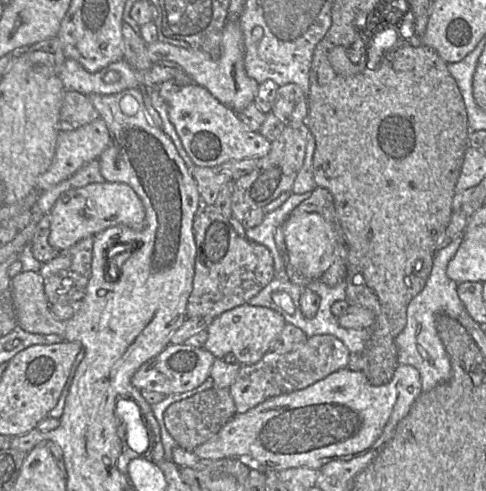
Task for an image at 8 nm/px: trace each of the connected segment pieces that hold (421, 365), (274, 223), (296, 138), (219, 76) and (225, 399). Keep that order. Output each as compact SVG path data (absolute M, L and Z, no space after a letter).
M463 232L459 233L447 246L436 252L426 284L421 292L409 302L406 311L406 325L395 338L398 362L399 364L411 365L418 370L422 392L430 391L451 377L451 362L438 335L435 319L436 314L445 313L458 320L466 311L458 296L458 283L451 280L446 274L447 265L456 254L462 238Z
M291 193L280 207L264 215L261 224L245 230L247 239L265 246L270 251L273 258L274 278L286 277L283 258L278 252L274 240L275 231L301 202L310 197L310 194Z
M306 124L285 126L281 134L271 142L269 153L258 159L257 167L234 180L231 197L233 217L241 222L251 210L263 208L284 192L292 192L294 180L304 163L308 133Z
M229 19L223 29L221 56L212 59L207 52L175 46L159 40L147 44L147 55L153 64L160 61L173 61L191 77L192 81L208 89L221 103L236 113L244 110L256 97L259 83L250 78L245 70L245 43L239 19Z
M212 387L192 397L173 403L165 411L164 420L168 432L177 442L177 445L184 450L193 451L212 439L235 414L236 407L229 389Z

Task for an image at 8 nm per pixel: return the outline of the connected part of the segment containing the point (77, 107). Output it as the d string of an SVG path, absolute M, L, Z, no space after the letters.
M66 91L59 116L59 131L71 131L98 119L100 114L90 98L77 91Z

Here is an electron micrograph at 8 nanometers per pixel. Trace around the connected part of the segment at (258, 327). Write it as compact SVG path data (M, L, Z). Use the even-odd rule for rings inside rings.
M242 304L213 319L206 329L208 338L203 348L215 358L224 359L227 363L238 362L242 366L252 365L270 351L285 324L284 318L270 308Z

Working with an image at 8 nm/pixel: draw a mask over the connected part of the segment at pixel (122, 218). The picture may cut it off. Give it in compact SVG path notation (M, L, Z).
M120 182L90 183L62 193L49 211L50 233L48 242L57 250L64 250L78 241L95 236L103 230L124 225L141 231L145 225L145 208L140 197L127 184Z

